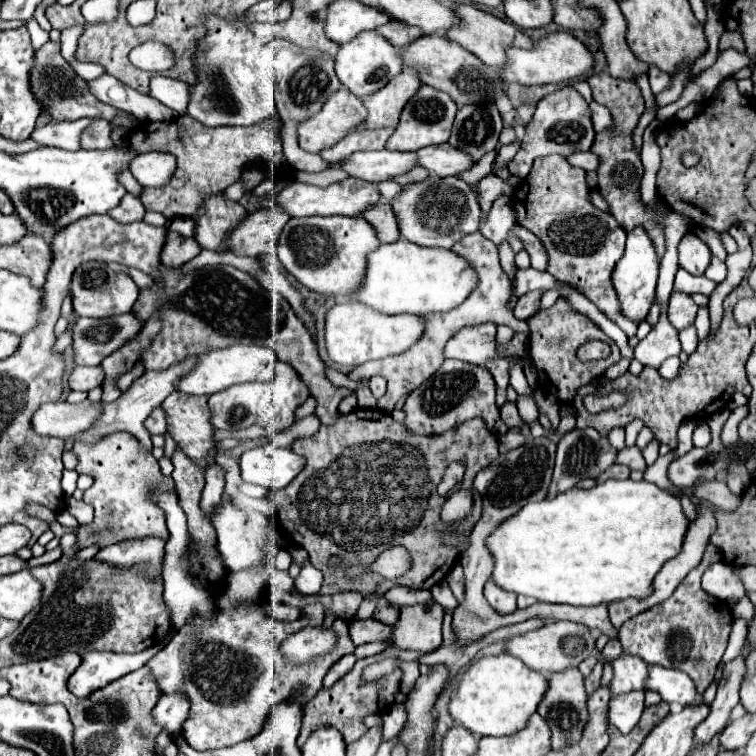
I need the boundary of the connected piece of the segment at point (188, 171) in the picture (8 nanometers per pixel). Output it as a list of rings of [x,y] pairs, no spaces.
[[[188,115],[168,123],[142,123],[140,131],[134,129],[128,133],[130,147],[136,153],[162,151],[176,157],[176,171],[164,187],[144,187],[146,211],[158,211],[166,219],[192,217],[206,195],[224,191],[228,185],[238,181],[248,161],[266,161],[268,165],[282,165],[288,169],[282,155],[282,141],[276,139],[280,125],[280,121],[268,119],[256,127],[204,127]]]

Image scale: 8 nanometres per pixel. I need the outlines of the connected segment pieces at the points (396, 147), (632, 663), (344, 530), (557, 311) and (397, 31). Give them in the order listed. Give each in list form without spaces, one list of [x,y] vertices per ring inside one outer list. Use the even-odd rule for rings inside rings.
[[[422,85],[416,91],[416,95],[402,109],[400,123],[398,123],[394,135],[388,139],[386,149],[390,149],[390,151],[418,151],[428,145],[446,143],[450,137],[454,115],[456,115],[456,103],[452,103],[450,95],[444,95],[442,91],[436,91],[428,85]]]
[[[622,655],[616,661],[612,661],[612,671],[614,671],[614,677],[610,681],[612,695],[628,693],[634,689],[644,689],[648,665],[640,657]]]
[[[354,409],[352,413],[338,413],[338,419],[334,421],[334,425],[320,425],[318,433],[310,435],[310,437],[298,437],[292,443],[292,451],[296,451],[298,455],[306,457],[306,465],[304,471],[284,489],[270,493],[270,503],[274,505],[276,513],[278,513],[278,527],[280,527],[280,535],[286,541],[286,545],[292,547],[306,547],[310,561],[316,569],[320,569],[324,573],[324,591],[326,595],[334,595],[334,593],[344,593],[344,591],[358,591],[364,599],[372,597],[372,595],[380,595],[384,591],[388,591],[394,585],[406,585],[410,589],[420,589],[422,583],[434,573],[438,571],[442,565],[446,565],[448,561],[454,561],[458,557],[454,547],[444,547],[440,543],[440,537],[446,533],[444,529],[444,521],[440,519],[440,511],[442,505],[446,501],[446,497],[440,497],[436,493],[436,485],[442,479],[442,473],[446,469],[448,463],[460,459],[466,463],[466,473],[464,473],[464,481],[462,481],[462,489],[472,489],[472,481],[476,477],[476,473],[480,469],[484,469],[486,465],[490,465],[496,457],[498,457],[498,441],[496,437],[486,429],[486,423],[482,419],[470,419],[468,423],[462,423],[460,427],[446,431],[444,435],[430,435],[430,437],[410,437],[404,431],[402,423],[396,423],[390,415],[382,413],[380,409]],[[390,441],[390,457],[378,457],[372,461],[360,461],[360,467],[368,465],[374,475],[382,475],[382,477],[354,477],[354,471],[350,473],[350,465],[358,467],[358,463],[354,465],[354,457],[352,461],[346,461],[346,449],[350,447],[360,447],[360,445],[376,445],[376,443],[384,443]],[[392,475],[392,491],[388,493],[388,489],[384,491],[384,481],[386,477]],[[394,545],[402,545],[408,549],[410,559],[412,559],[412,567],[398,579],[390,581],[386,577],[382,577],[380,573],[376,575],[368,575],[364,577],[364,581],[352,581],[346,583],[342,577],[338,577],[338,571],[334,571],[330,567],[330,557],[338,555],[344,561],[354,561],[354,563],[374,563],[380,553],[384,553],[386,549],[394,547]]]
[[[558,299],[550,309],[540,311],[530,317],[530,357],[538,371],[540,379],[540,389],[554,393],[558,401],[572,401],[576,395],[576,389],[590,383],[594,377],[604,375],[608,367],[616,365],[620,361],[620,349],[618,345],[608,339],[588,317],[576,313],[570,309],[566,299]],[[586,341],[604,341],[612,347],[612,355],[602,361],[592,361],[592,363],[582,363],[576,359],[576,349],[586,343]]]
[[[390,21],[382,27],[376,29],[382,37],[386,37],[394,47],[402,47],[410,41],[414,41],[416,37],[422,35],[422,31],[418,27],[412,27],[412,25],[406,25],[406,23],[400,23],[400,21]]]

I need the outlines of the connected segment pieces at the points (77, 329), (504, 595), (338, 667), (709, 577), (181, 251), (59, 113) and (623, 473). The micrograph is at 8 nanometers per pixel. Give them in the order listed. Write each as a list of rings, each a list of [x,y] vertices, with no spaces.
[[[132,315],[106,319],[80,319],[72,327],[72,349],[76,365],[100,365],[104,357],[114,353],[140,331],[140,321]]]
[[[492,581],[486,583],[484,597],[494,607],[494,611],[498,611],[500,615],[508,615],[508,613],[514,613],[516,611],[516,595],[514,593],[508,593],[508,591],[502,591]]]
[[[346,655],[346,657],[342,657],[342,659],[328,671],[328,675],[324,677],[324,687],[330,689],[336,681],[340,681],[340,679],[352,669],[354,663],[356,663],[356,657],[354,657],[354,655]]]
[[[714,563],[710,565],[702,575],[702,587],[706,593],[710,593],[716,599],[728,599],[728,597],[744,597],[742,581],[732,573],[732,567],[726,563]]]
[[[168,231],[166,243],[160,253],[160,261],[168,267],[182,267],[190,259],[194,259],[200,253],[200,245],[192,237],[184,237],[180,233]]]
[[[52,41],[44,43],[34,53],[34,67],[30,71],[30,87],[32,87],[32,93],[36,95],[36,101],[40,103],[42,113],[50,113],[50,117],[54,121],[76,121],[82,117],[98,117],[98,115],[102,119],[110,121],[112,117],[122,113],[120,109],[106,107],[90,93],[88,83],[62,59],[60,45],[52,43]]]
[[[612,465],[612,467],[608,467],[608,471],[604,471],[596,479],[596,483],[602,483],[606,479],[628,479],[628,475],[630,475],[630,469],[628,467],[624,467],[624,465]]]

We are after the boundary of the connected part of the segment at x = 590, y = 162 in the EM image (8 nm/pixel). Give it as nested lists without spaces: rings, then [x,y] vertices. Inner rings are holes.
[[[586,151],[586,153],[574,153],[572,157],[566,157],[566,161],[572,165],[572,167],[580,167],[580,169],[584,169],[584,171],[594,171],[598,165],[598,161],[594,159],[594,155],[590,153],[590,151]]]

